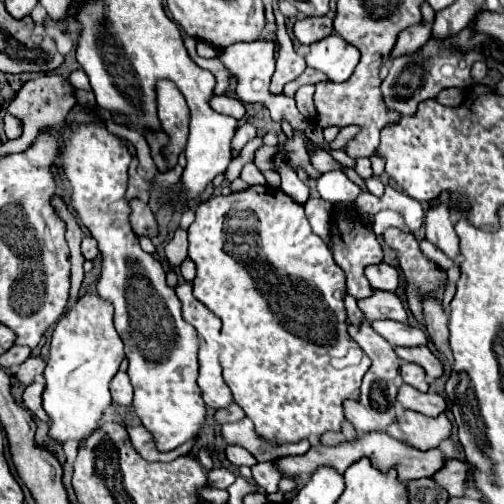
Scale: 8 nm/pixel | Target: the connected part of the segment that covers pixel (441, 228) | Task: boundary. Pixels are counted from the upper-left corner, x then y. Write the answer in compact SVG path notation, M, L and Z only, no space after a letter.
M445 202L433 204L425 214L425 238L441 248L449 258L459 254L459 238L455 236L453 222L449 218L449 206Z

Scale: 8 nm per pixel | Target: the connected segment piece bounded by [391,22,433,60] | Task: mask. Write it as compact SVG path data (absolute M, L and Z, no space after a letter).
M419 22L419 24L405 28L397 38L391 60L397 56L403 56L403 54L411 54L413 50L419 50L427 42L427 38L431 36L431 26L433 26L433 22L427 22L427 24Z

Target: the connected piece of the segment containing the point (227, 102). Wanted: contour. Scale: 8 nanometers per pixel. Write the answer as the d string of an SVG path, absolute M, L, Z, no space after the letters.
M211 96L209 104L213 110L223 112L227 116L233 116L237 120L241 120L245 114L245 106L237 98L231 98L231 96Z

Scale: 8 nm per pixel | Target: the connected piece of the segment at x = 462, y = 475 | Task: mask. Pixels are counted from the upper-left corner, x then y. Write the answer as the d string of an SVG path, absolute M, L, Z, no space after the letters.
M447 460L445 466L439 470L439 474L433 476L433 480L443 486L451 496L465 496L465 488L471 478L471 468L467 462L461 460Z

